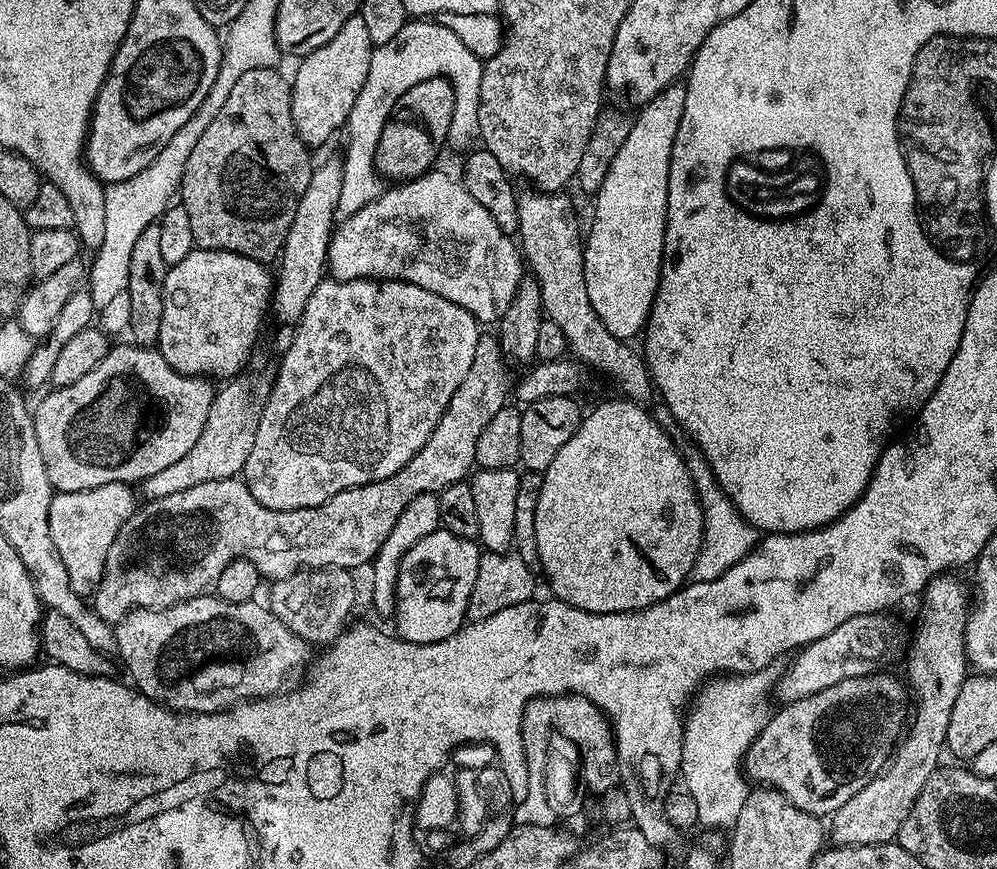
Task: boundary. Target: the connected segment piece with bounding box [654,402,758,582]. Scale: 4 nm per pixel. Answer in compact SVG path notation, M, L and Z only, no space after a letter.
M662 402L657 403L654 415L658 426L666 430L671 440L676 441L676 449L684 456L686 470L690 470L694 490L698 494L700 503L704 506L704 541L700 547L698 558L692 567L691 579L699 582L702 580L716 580L726 574L742 558L755 549L758 543L758 530L750 522L746 522L740 516L740 512L732 503L730 498L722 490L722 486L716 481L714 470L710 462L700 453L700 448L689 438L688 431L670 414L670 410Z

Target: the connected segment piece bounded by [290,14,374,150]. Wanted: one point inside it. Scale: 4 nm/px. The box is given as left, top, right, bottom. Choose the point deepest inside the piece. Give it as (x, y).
(327, 83)

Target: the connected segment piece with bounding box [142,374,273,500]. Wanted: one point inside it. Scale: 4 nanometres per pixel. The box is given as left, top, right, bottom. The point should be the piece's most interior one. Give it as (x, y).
(220, 454)

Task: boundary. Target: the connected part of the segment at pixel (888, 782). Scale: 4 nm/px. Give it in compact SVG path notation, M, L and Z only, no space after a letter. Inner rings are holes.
M941 574L939 576L932 577L924 586L922 593L922 599L924 601L920 604L920 617L916 620L916 633L912 636L912 646L908 650L908 676L906 675L906 684L912 692L916 695L916 713L911 713L910 716L910 728L912 724L912 733L905 735L901 739L900 743L896 746L896 751L893 752L891 761L887 768L883 772L877 774L873 780L870 781L866 786L862 786L862 790L858 790L858 794L854 794L854 798L850 798L850 802L846 802L836 813L831 817L830 823L830 836L832 836L837 845L841 844L886 844L895 841L900 835L900 828L906 822L906 818L912 813L912 807L914 802L918 802L918 794L922 794L922 786L926 786L926 782L936 773L937 768L941 767L942 760L940 760L940 748L942 752L942 745L946 738L946 730L950 726L950 710L954 706L954 698L958 698L958 690L964 685L964 681L968 679L970 675L970 665L968 662L968 656L964 653L964 635L966 634L966 622L968 621L968 614L970 611L970 598L966 596L964 590L964 584L959 580L959 575L956 574Z

